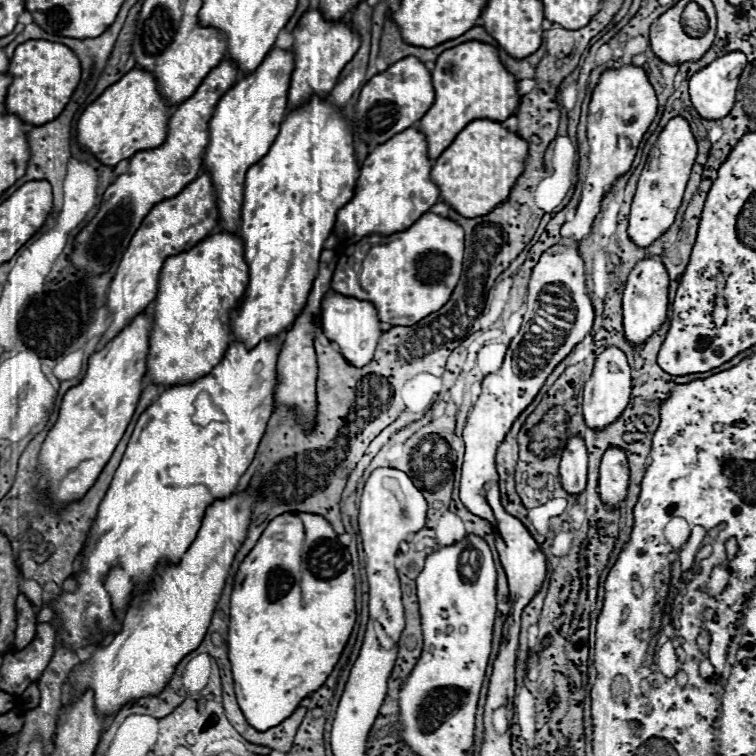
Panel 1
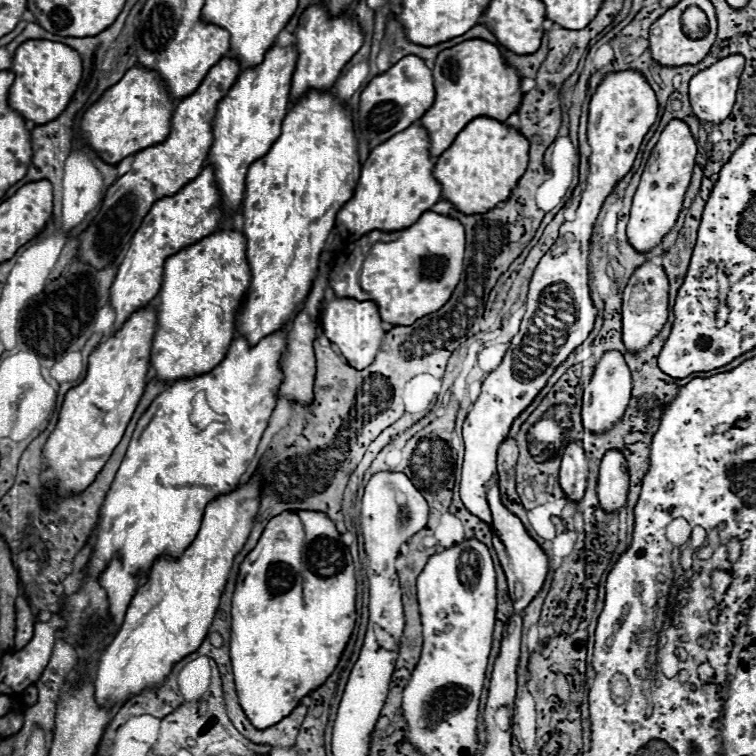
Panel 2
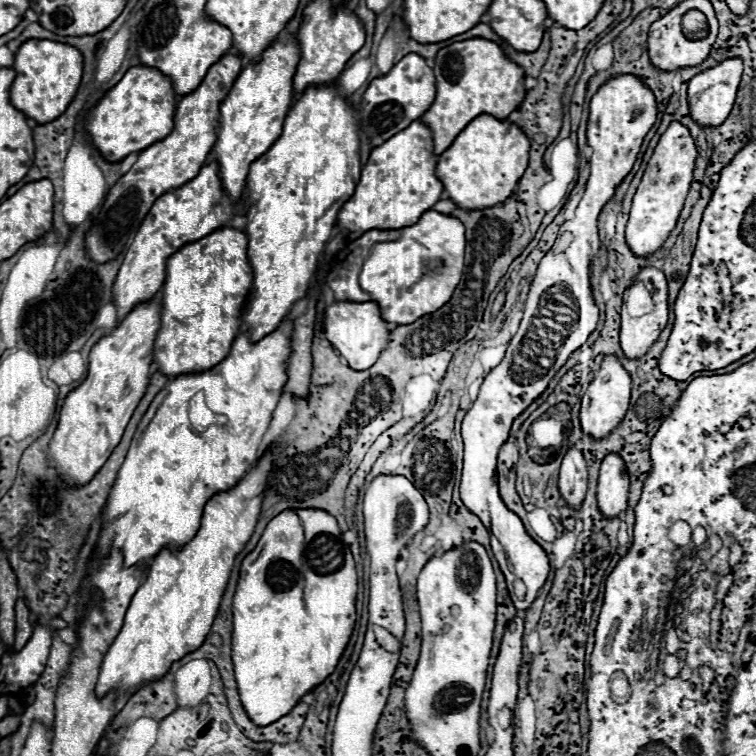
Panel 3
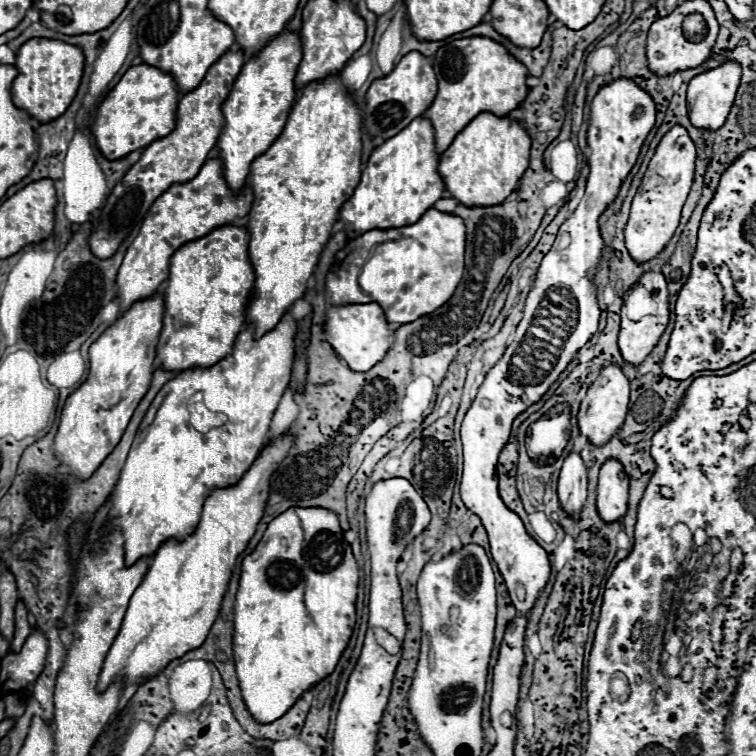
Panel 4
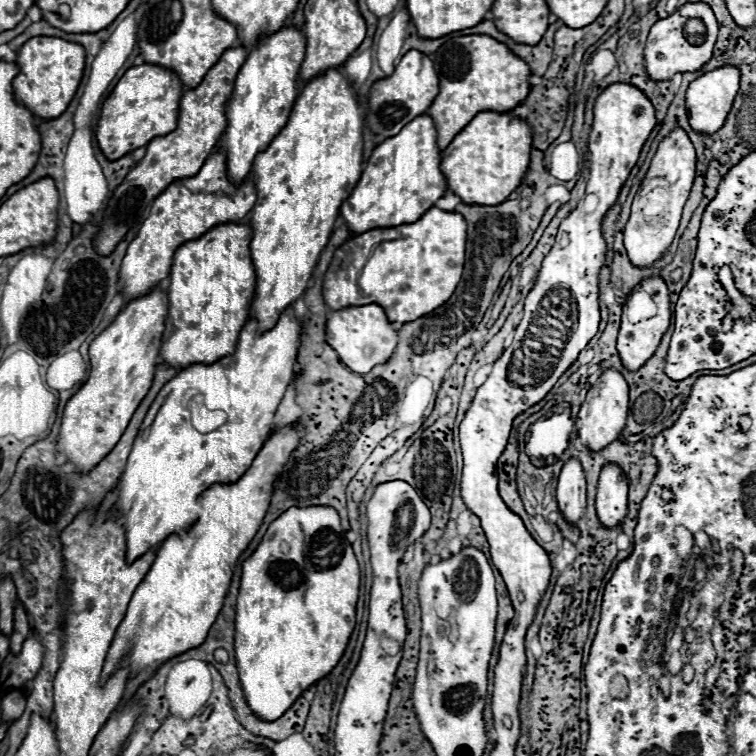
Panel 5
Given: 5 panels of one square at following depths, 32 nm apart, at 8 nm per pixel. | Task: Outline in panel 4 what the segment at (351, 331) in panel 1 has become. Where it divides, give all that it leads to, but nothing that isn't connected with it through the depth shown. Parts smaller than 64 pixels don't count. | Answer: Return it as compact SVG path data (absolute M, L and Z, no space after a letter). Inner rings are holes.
M374 302L328 308L324 328L326 328L326 340L332 344L332 348L338 352L338 356L354 372L366 372L372 366L376 366L386 356L390 346L394 344L394 330L388 326L384 314L382 314L382 308Z

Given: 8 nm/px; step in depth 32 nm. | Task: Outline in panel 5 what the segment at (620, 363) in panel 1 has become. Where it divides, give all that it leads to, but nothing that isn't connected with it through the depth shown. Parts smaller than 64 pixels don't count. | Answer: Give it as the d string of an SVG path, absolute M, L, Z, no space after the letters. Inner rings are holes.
M606 370L598 382L588 390L588 396L578 412L578 420L574 424L578 438L582 440L582 446L590 452L600 452L608 444L620 438L620 432L626 426L628 416L628 384L616 370Z

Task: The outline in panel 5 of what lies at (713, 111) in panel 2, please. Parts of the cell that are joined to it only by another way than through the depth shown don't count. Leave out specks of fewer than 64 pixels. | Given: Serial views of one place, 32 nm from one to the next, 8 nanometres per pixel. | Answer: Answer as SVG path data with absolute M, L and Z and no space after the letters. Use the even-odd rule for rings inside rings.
M722 66L722 68L716 68L712 72L700 76L698 80L694 80L688 86L686 108L688 108L688 122L694 132L698 132L702 136L710 136L710 134L716 134L724 126L724 120L732 108L736 92L738 92L738 82L740 82L738 68Z

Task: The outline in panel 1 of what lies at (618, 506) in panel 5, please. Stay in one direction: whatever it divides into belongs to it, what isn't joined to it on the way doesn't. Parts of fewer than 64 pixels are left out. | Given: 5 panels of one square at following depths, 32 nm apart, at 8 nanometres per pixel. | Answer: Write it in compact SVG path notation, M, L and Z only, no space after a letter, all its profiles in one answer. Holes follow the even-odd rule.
M610 448L602 456L598 494L606 508L620 508L628 490L628 460L624 450Z

